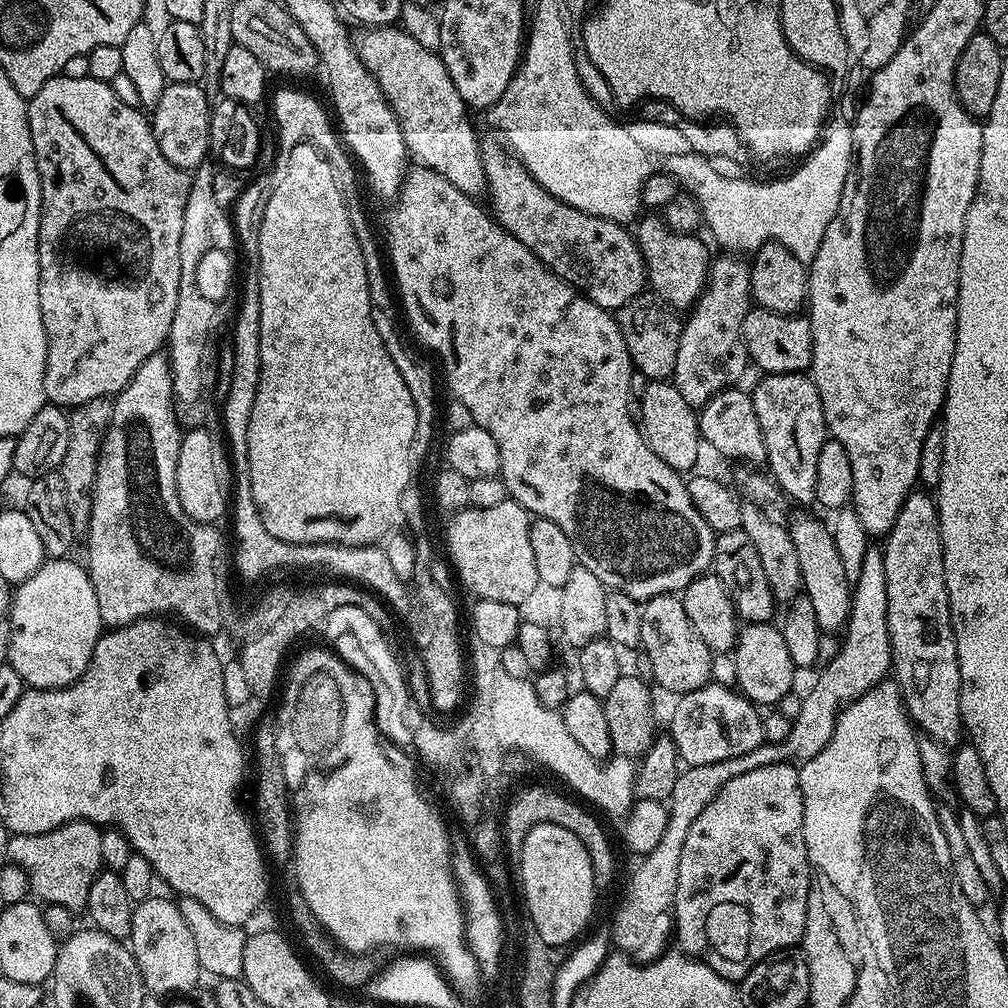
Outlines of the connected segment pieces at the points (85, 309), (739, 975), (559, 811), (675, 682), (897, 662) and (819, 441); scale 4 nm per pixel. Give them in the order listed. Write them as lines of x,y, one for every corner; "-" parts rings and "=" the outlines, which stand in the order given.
61,74
47,80
27,101
30,138
36,155
40,179
40,233
38,234
38,262
40,281
38,298
42,306
42,322
48,339
48,365
44,371
44,398
49,404
75,406
103,396
112,398
134,378
138,366
146,358
157,355
167,345
170,322
174,322
174,306
178,306
180,263
178,246
182,242
182,214
186,214
186,198
190,176
187,171
171,165
155,140
149,117
140,108
126,106
118,99
111,84
98,82
92,76
=
791,763
774,766
758,766
758,770
746,770
746,774
738,774
738,778
730,778
722,790
694,818
694,826
690,826
686,834
686,843
682,846
682,862
678,862
678,886
676,887
676,903
674,905
674,937
679,951
685,956
701,960
714,974
722,974
722,978
733,982
744,979
746,974
758,962
781,950
792,950
804,939
806,930
806,914
808,913
808,888
812,884
812,867
808,865
808,851
804,837
804,799
800,785
799,771
=
552,788
522,789
509,802
508,809
504,812
504,832
508,836
523,838
526,834
530,834
530,830
534,826
539,824
566,826
566,830
570,830
570,834
574,834
578,838
578,842
582,842
582,846
586,846
586,850
592,854
592,869
597,881
601,885
608,884
612,880
612,875
616,872
616,860
612,857
612,844
608,841
603,826
587,812
589,809
583,803
573,799
571,795
568,796
563,796
562,793
555,792
=
667,592
655,596
642,604
642,638
639,647
651,659
654,668
653,681
660,683
668,692
683,694
706,686
712,679
711,648
698,638
698,630
686,618
683,599
679,595
=
914,490
908,495
908,501
902,506
898,518
894,522
892,531
883,541
884,561
886,562
886,594
888,595
888,629
890,630
890,642
892,643
892,666
894,679
900,685
900,695
904,698
904,711
908,713
909,720
923,735
934,738
934,742
942,742
942,746
955,749
965,739
964,719
960,717
960,667
958,666
958,654
956,653
956,635
952,629
952,615
950,614
950,602
946,590
946,578
944,577
944,547
940,537
940,515
936,512
936,501
927,491
=
770,372
759,378
761,380
750,388
750,395
754,402
754,414
758,414
758,426
762,426
762,438
766,442
767,471
783,495
785,492
790,499
797,500
800,504
811,505
816,498
818,454
822,451
824,441
830,436
822,410
822,398
814,386
811,375
802,372
787,372
786,374

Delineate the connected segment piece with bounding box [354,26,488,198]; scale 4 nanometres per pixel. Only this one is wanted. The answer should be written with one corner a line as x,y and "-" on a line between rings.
385,26
361,32
364,33
360,37
357,35
354,40
356,51
360,54
360,61
380,84
382,94
394,110
400,123
402,138
408,147
409,157
419,167
442,174
446,182
454,182
454,186
466,195
473,198
481,197
488,187
480,153
482,144
479,139
476,141
476,132
468,121
469,109
462,102
462,94
458,94
454,82
450,82
450,74
440,61
439,55
433,49
422,46
400,26

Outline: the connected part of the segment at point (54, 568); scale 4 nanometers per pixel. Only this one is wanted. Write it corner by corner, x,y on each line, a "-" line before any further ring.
48,558
10,596
12,637
8,663
28,688
65,688
86,670
102,625
92,579
72,558

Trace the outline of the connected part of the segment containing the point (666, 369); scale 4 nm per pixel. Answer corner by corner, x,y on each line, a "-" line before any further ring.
641,294
615,309
616,324
622,330
626,350
632,359
632,367
644,375
645,381
668,380
678,358
678,338
682,320
663,300
652,294

